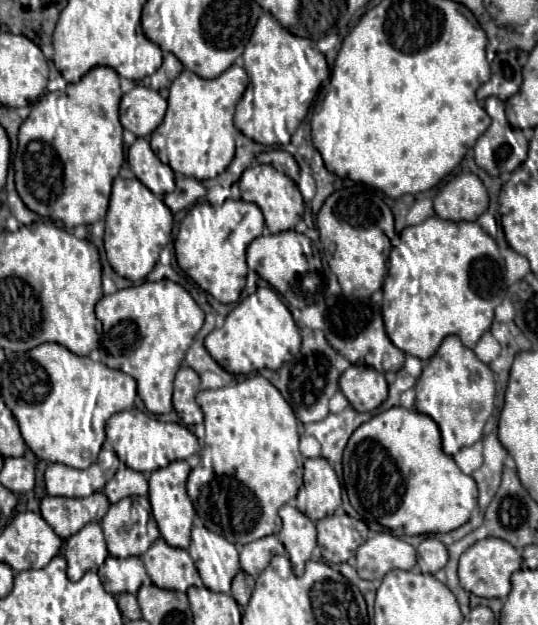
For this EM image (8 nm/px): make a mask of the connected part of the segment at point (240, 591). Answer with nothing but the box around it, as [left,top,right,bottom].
[231,571,255,607]

